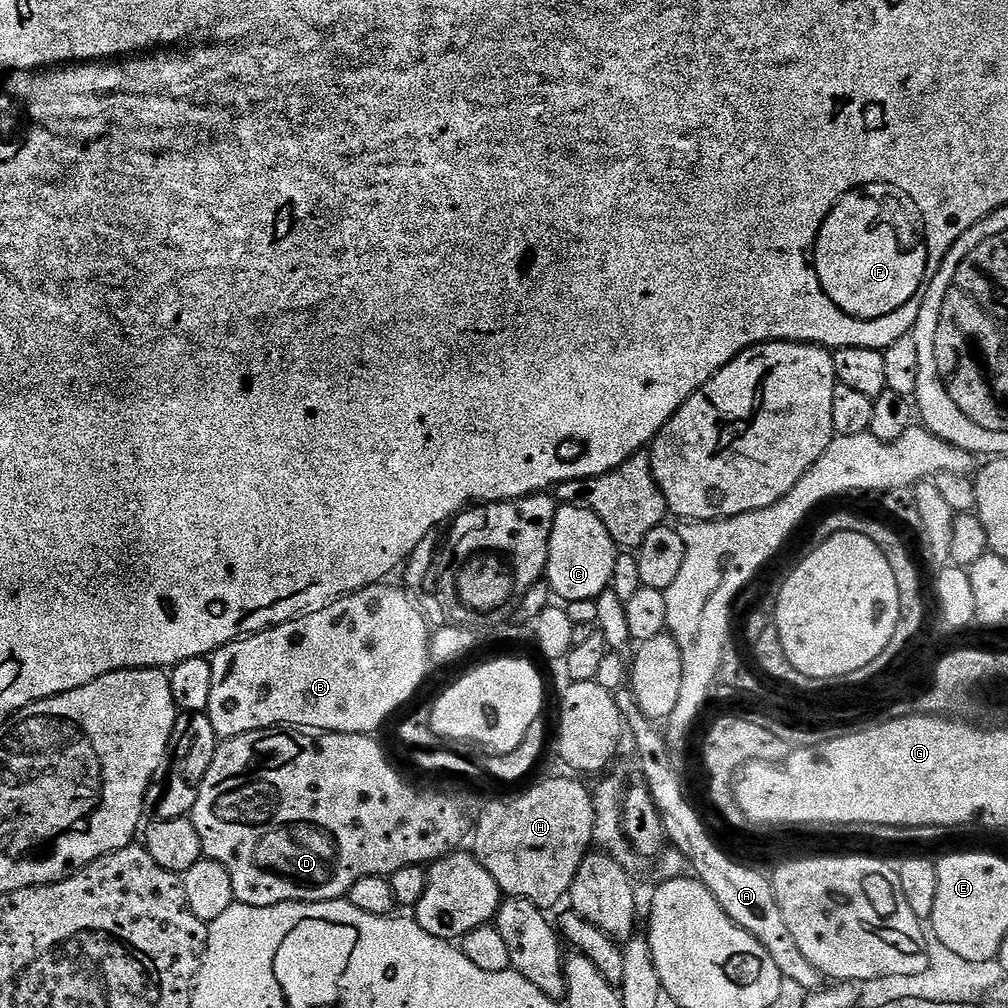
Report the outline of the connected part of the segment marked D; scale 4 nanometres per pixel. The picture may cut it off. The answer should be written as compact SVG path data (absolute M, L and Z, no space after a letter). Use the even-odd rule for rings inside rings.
M277 726L275 728L259 728L253 732L243 732L241 736L233 736L225 739L223 743L217 747L214 754L214 762L210 762L210 770L206 770L206 778L202 778L202 786L198 790L198 802L194 802L190 819L194 830L198 830L198 838L204 847L204 856L210 860L216 860L222 866L226 866L226 870L230 874L230 882L234 886L234 894L236 900L242 904L250 906L274 906L275 904L285 904L291 900L339 900L347 897L348 891L354 886L354 882L358 882L358 878L363 876L387 876L391 877L393 872L402 870L402 866L421 866L431 865L433 862L442 859L444 856L451 856L453 852L461 847L460 843L465 843L464 815L463 809L459 808L464 802L459 795L453 794L451 791L437 790L432 796L428 796L423 790L422 793L414 792L400 777L396 776L389 768L385 761L388 757L382 757L380 751L385 747L381 741L376 741L375 735L363 736L362 734L342 734L341 732L317 732L312 730L301 730L295 726Z

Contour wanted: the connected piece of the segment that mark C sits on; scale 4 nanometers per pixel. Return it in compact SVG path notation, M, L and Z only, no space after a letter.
M561 503L556 510L554 526L548 543L548 567L546 569L546 583L553 597L561 596L564 600L595 601L597 596L609 591L614 574L614 562L618 555L616 539L606 530L602 518L583 503Z

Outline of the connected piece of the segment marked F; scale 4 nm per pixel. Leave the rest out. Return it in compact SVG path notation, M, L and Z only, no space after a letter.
M860 190L850 192L832 207L818 230L812 260L816 263L818 282L822 282L822 290L828 292L831 300L837 301L848 316L873 320L894 314L894 310L913 303L921 295L928 276L928 253L923 247L907 252L900 245L895 226L884 217L883 206L874 197L864 194Z

